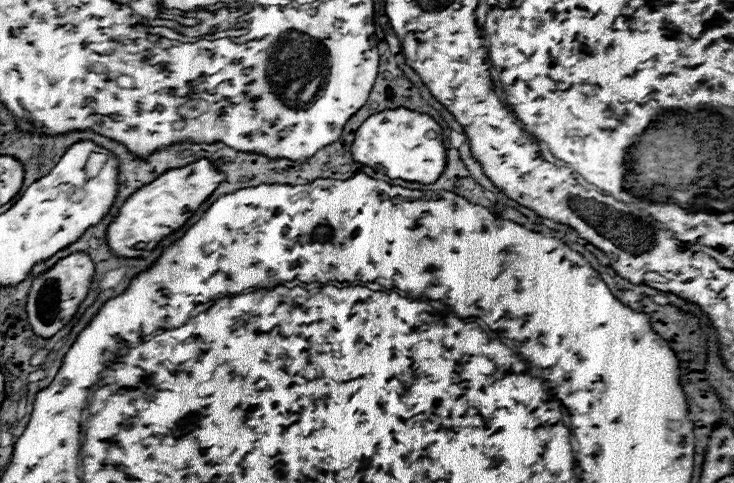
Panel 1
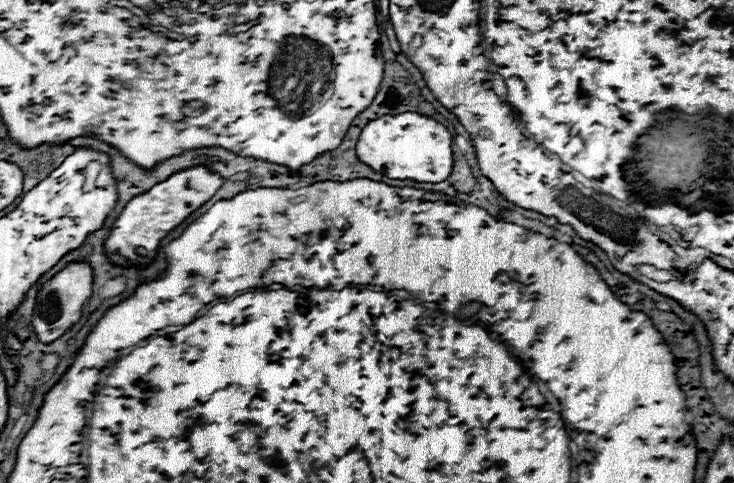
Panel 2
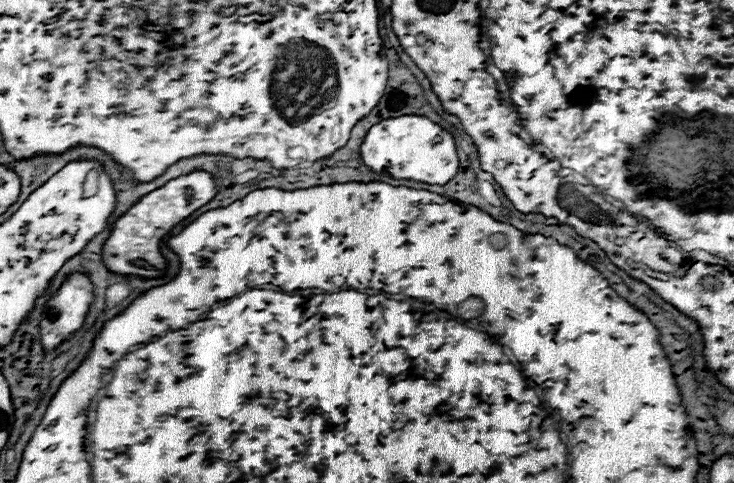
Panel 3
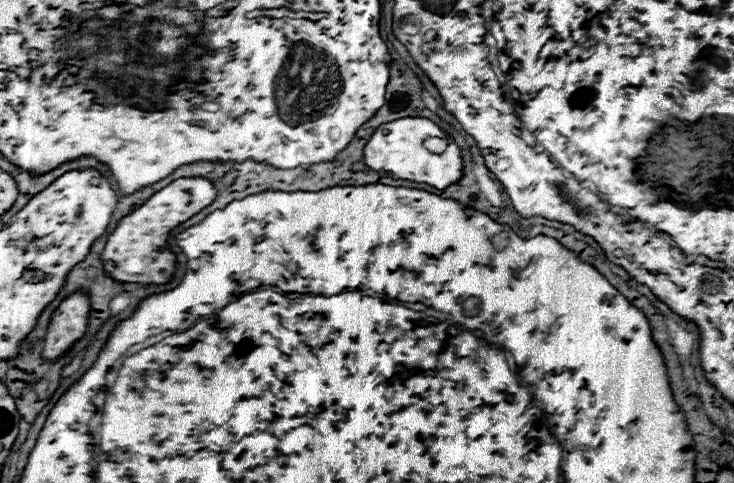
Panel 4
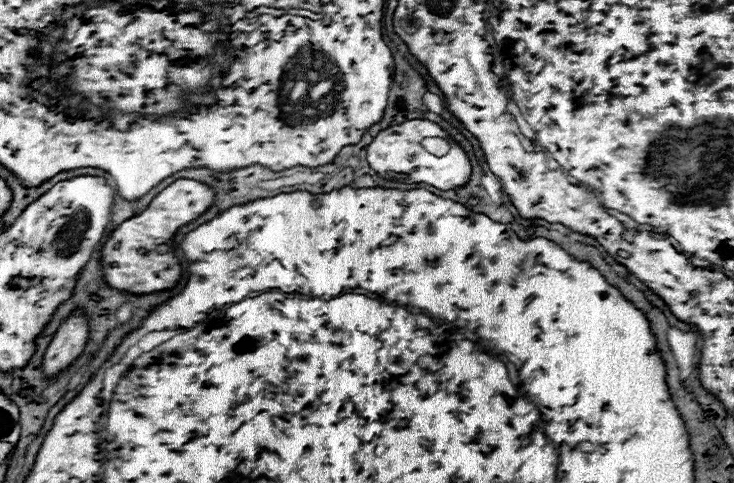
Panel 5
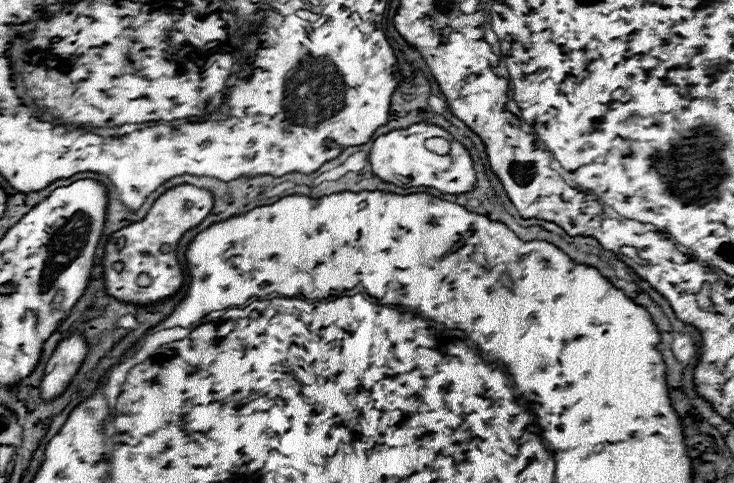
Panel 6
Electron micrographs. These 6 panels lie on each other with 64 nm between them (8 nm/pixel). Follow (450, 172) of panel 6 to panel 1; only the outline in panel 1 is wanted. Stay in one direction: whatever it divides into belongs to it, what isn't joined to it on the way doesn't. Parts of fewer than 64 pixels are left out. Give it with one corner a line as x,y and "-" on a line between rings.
408,108
382,110
368,116
352,142
352,160
384,172
390,178
402,178
406,182
434,182
446,168
446,148
442,128
428,116

